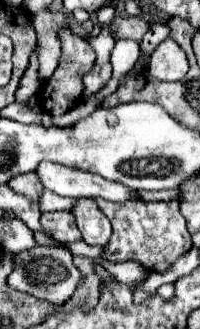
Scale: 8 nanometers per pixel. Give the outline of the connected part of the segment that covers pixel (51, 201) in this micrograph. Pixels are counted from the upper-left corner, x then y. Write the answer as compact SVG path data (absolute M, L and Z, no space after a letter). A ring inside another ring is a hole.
M44 189L44 195L42 195L42 203L40 203L40 211L62 211L62 209L70 209L72 205L72 199L62 199L58 197L56 193L50 193L48 189Z

